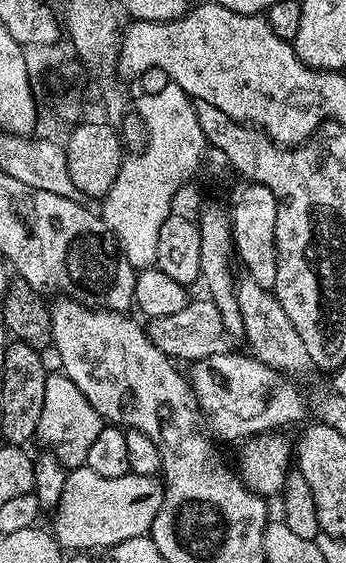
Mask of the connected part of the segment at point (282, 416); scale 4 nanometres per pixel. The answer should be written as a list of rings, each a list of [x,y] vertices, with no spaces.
[[[251,354],[235,355],[211,355],[205,359],[195,360],[191,364],[192,375],[190,374],[190,386],[192,396],[196,399],[197,408],[206,424],[207,430],[213,436],[220,439],[240,439],[247,441],[257,435],[275,432],[277,429],[284,429],[287,423],[294,423],[306,413],[306,399],[300,396],[297,385],[289,376],[280,374],[274,369],[267,367],[262,361]]]

